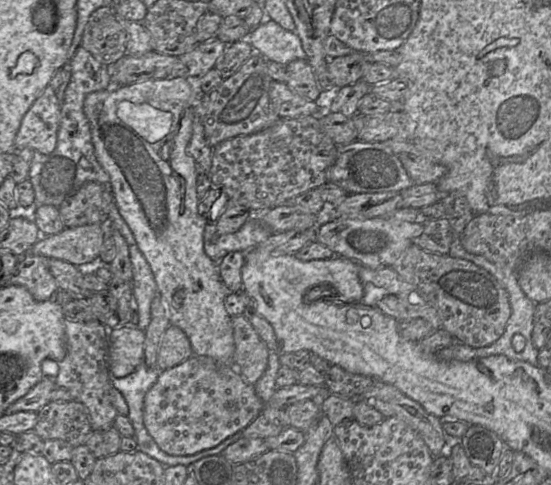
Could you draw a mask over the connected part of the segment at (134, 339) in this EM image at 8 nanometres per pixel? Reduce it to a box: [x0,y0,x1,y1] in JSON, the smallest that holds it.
[109,327,144,378]

